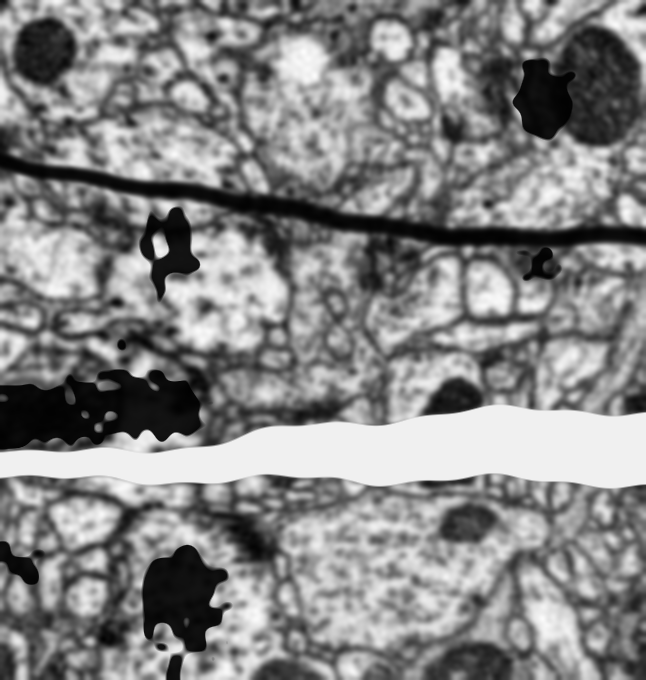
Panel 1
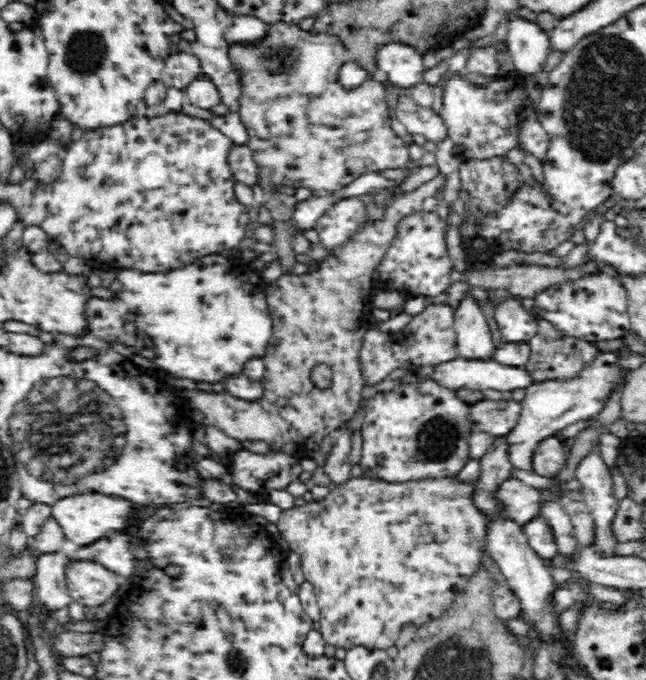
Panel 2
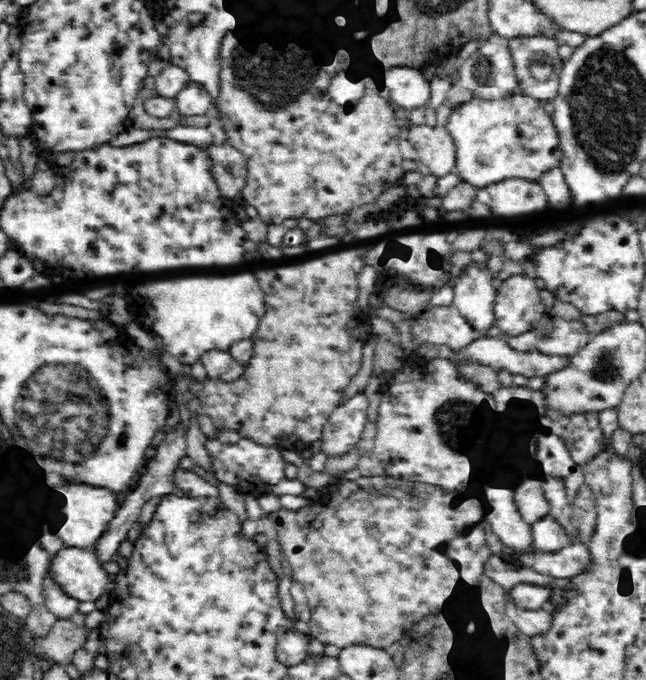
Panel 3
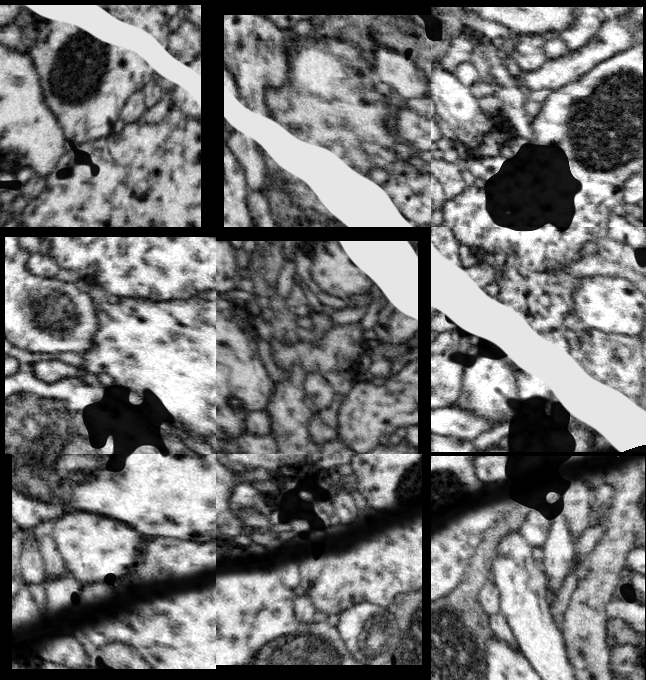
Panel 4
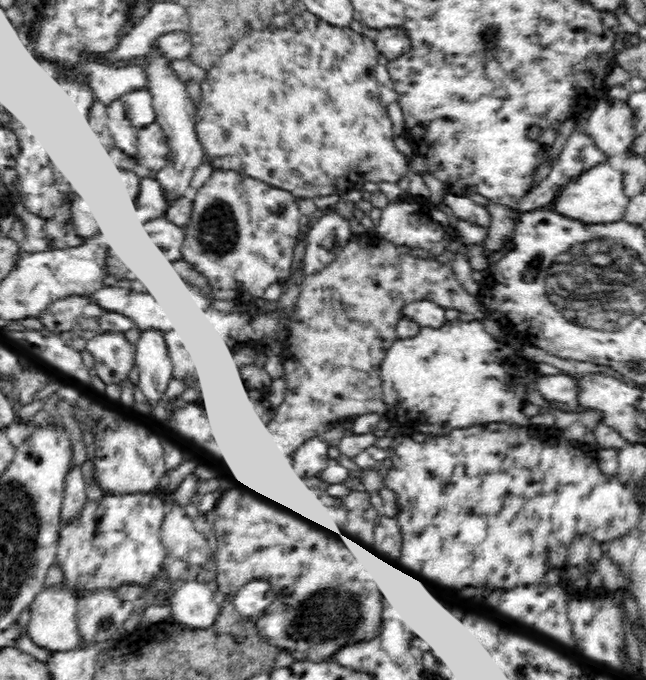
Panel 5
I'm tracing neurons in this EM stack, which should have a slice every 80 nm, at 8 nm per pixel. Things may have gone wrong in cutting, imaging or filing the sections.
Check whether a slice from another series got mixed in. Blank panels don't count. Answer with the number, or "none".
none

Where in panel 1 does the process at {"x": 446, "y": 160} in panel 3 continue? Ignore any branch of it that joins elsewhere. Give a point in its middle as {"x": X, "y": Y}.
{"x": 406, "y": 104}

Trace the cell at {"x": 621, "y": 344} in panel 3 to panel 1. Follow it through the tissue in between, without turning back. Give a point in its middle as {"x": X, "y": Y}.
{"x": 559, "y": 365}

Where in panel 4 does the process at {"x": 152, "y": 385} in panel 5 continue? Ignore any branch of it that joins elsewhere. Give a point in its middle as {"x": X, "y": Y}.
{"x": 490, "y": 390}

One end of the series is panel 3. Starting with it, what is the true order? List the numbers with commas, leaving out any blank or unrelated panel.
3, 5, 2, 1, 4

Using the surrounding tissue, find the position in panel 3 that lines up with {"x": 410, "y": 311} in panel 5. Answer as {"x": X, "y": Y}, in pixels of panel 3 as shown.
{"x": 243, "y": 370}

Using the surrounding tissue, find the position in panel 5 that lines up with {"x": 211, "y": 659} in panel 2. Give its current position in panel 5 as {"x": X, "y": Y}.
{"x": 518, "y": 39}

